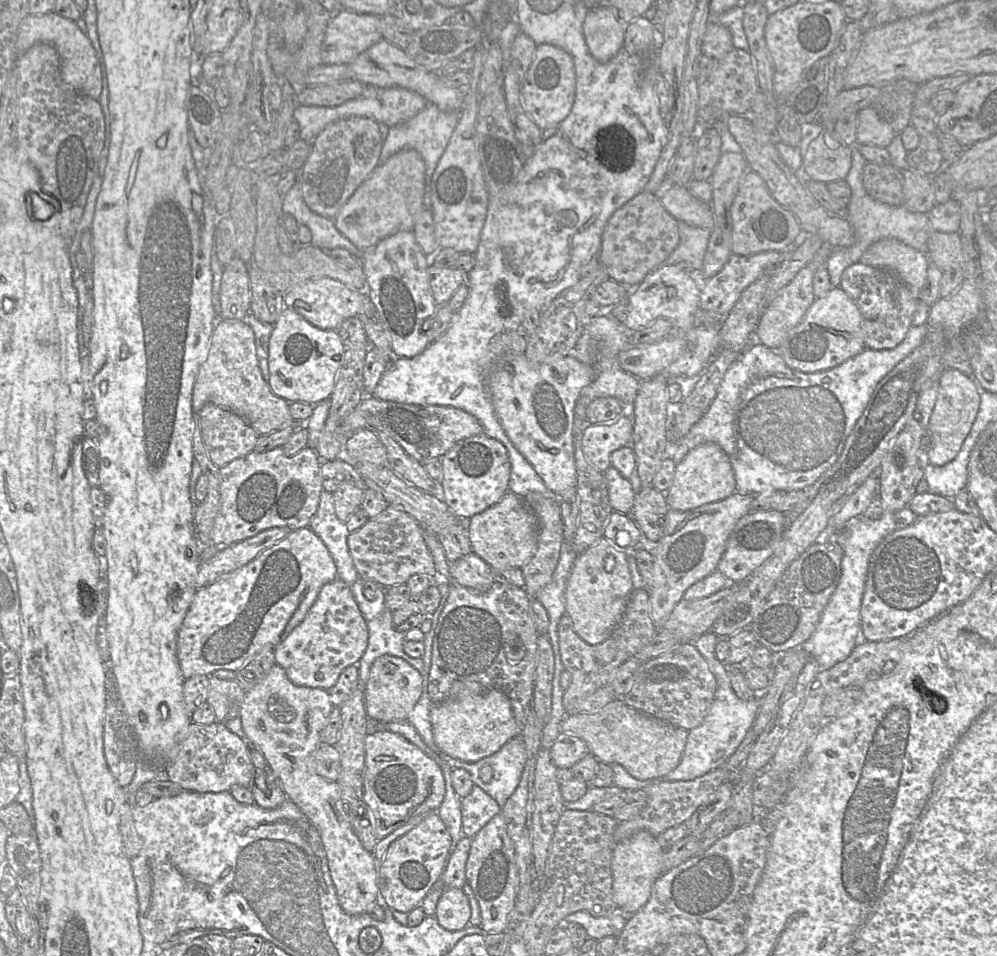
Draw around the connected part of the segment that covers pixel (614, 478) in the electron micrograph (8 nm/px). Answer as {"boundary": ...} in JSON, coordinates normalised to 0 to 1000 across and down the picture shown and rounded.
{"boundary":[[[614,487],[605,495],[605,498],[609,506],[611,526],[615,535],[632,539],[639,519],[632,502],[625,499]]]}

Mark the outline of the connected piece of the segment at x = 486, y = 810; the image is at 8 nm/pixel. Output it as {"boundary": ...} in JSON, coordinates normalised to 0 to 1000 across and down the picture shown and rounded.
{"boundary":[[[478,821],[462,836],[463,869],[469,877],[475,876],[495,854],[502,851],[499,840]]]}

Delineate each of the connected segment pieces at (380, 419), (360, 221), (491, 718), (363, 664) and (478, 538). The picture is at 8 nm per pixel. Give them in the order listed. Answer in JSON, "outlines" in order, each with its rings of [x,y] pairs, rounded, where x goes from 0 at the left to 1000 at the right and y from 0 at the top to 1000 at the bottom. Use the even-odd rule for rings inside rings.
{"outlines":[[[[368,413],[361,423],[342,441],[337,453],[342,470],[352,456],[362,450],[383,451],[392,456],[404,471],[422,485],[442,479],[459,462],[484,454],[480,439],[465,429],[441,424],[421,425],[384,419]]],[[[416,156],[403,157],[381,169],[334,229],[338,241],[362,263],[398,243],[414,242],[418,225],[425,215],[426,181],[426,169]]],[[[473,712],[454,714],[451,729],[434,736],[432,757],[437,786],[470,798],[495,789],[512,773],[522,769],[511,730],[499,721]]],[[[360,606],[352,613],[356,629],[369,656],[368,677],[358,695],[360,700],[361,719],[364,723],[366,722],[366,715],[370,709],[372,697],[375,691],[383,685],[392,685],[403,688],[414,697],[421,705],[424,705],[425,695],[423,688],[413,688],[404,680],[406,662],[398,660],[394,654],[394,640],[386,633],[387,615],[380,613],[377,618],[376,627],[371,629],[368,628],[364,621],[363,608],[364,607]]],[[[509,514],[496,528],[470,543],[468,560],[473,576],[493,595],[523,595],[539,573],[539,542],[525,521]]]]}

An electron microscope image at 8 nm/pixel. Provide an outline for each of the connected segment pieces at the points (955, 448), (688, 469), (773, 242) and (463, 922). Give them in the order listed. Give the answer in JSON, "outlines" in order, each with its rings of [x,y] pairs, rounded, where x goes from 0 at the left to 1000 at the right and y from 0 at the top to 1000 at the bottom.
{"outlines":[[[[947,386],[942,393],[940,419],[933,437],[933,485],[946,487],[961,476],[980,436],[984,414],[975,395],[960,386]]],[[[709,462],[691,472],[685,481],[678,485],[674,507],[667,516],[673,533],[690,535],[704,528],[725,523],[738,515],[738,501],[730,475],[718,463]]],[[[749,177],[743,185],[732,221],[733,260],[736,266],[754,267],[784,262],[806,243],[798,227],[773,205],[765,188],[753,177]]],[[[448,928],[438,945],[435,959],[449,974],[459,974],[471,968],[472,950],[463,930]]]]}

